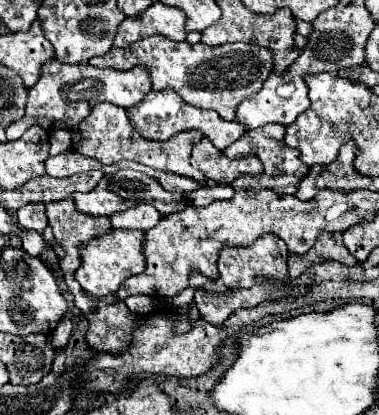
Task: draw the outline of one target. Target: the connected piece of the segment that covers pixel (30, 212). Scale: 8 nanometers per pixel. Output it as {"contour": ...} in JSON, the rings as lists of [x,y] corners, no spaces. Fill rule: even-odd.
{"contour":[[[27,204],[17,212],[17,222],[23,230],[37,230],[39,234],[47,228],[47,216],[43,204]]]}

